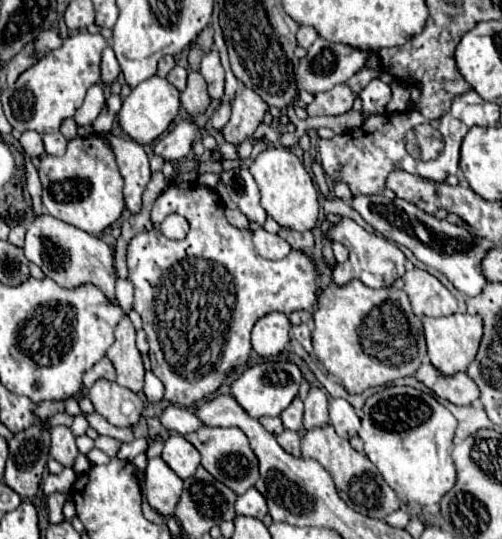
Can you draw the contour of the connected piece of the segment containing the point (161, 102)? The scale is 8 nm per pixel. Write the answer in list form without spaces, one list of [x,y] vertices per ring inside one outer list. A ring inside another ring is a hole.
[[[153,75],[151,79],[139,83],[131,91],[131,95],[121,105],[117,119],[119,119],[119,127],[123,133],[127,133],[133,141],[137,141],[141,145],[149,145],[163,131],[167,131],[167,127],[171,125],[171,121],[175,119],[177,113],[179,113],[179,91],[167,79]]]

